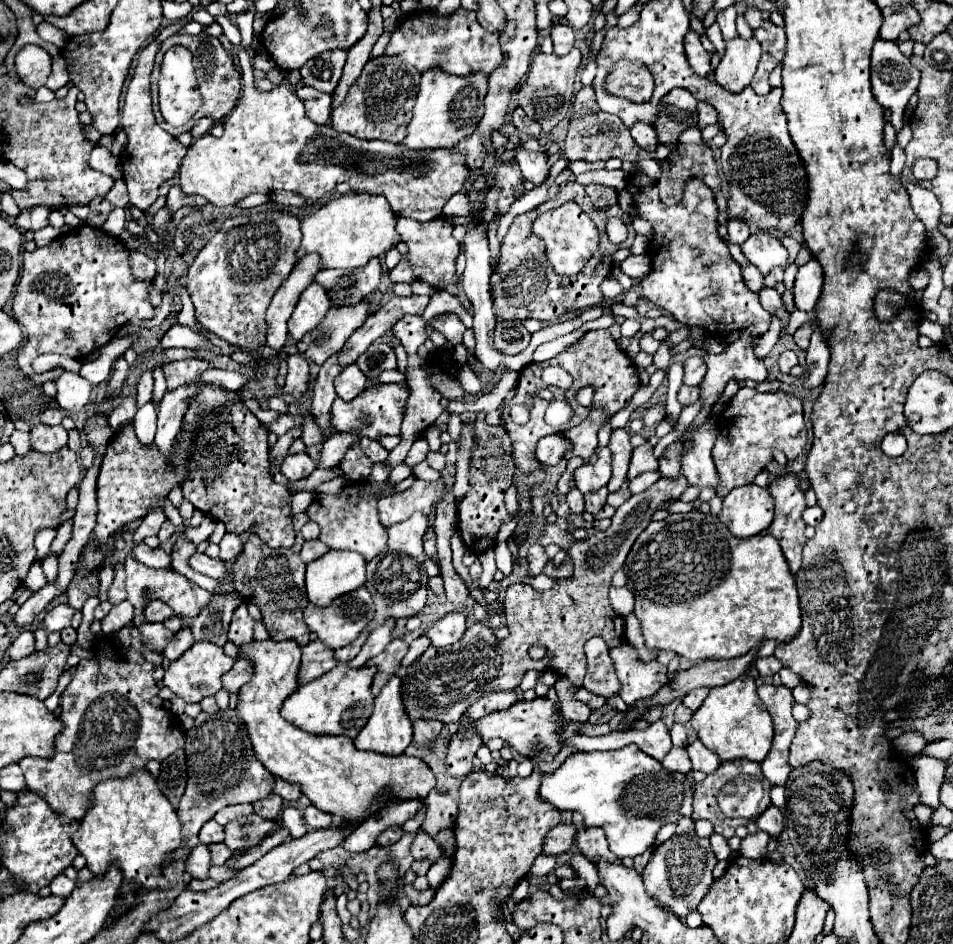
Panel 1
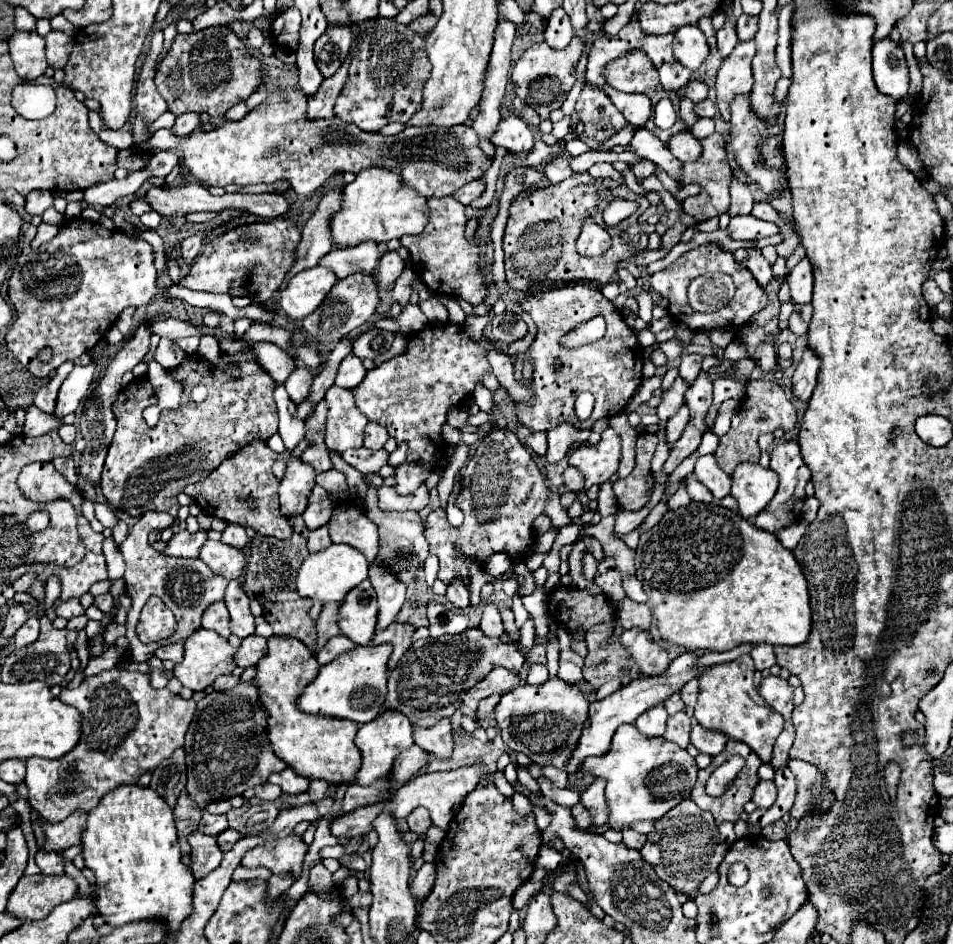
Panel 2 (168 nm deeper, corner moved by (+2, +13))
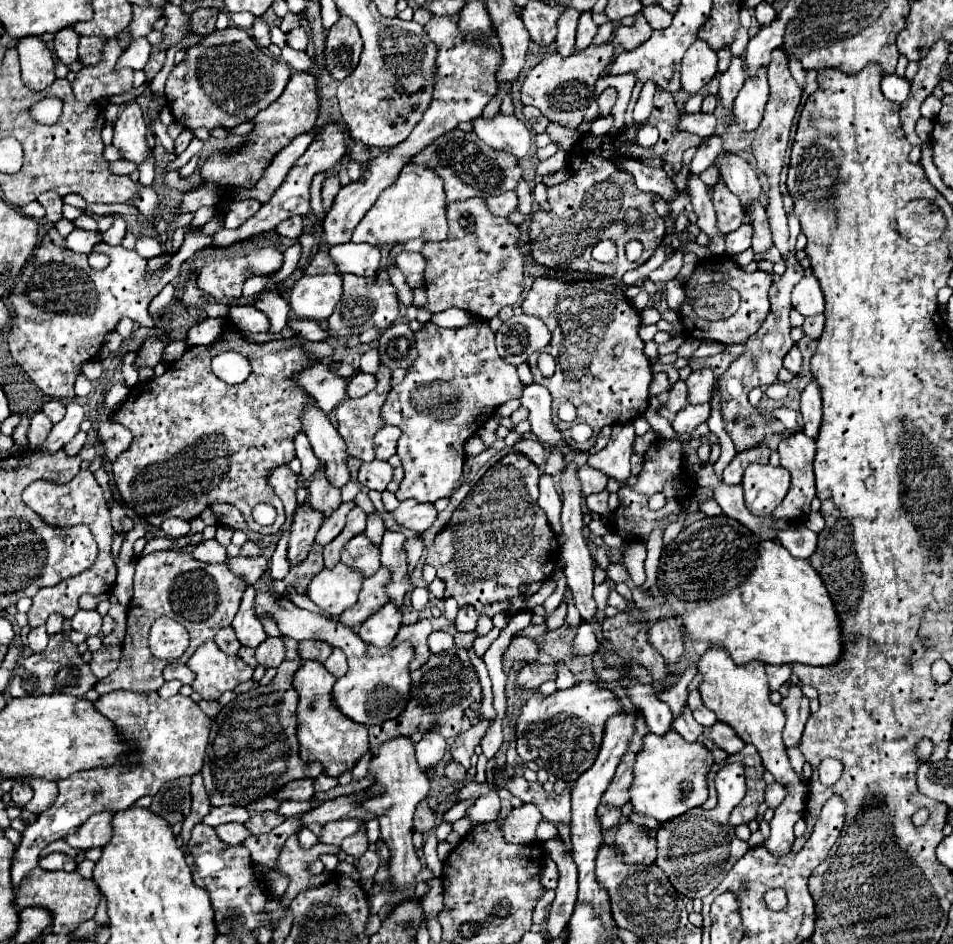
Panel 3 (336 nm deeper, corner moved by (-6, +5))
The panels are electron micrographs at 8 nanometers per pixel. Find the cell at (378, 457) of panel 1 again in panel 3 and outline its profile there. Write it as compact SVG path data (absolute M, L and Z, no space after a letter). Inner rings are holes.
M392 425L382 427L374 437L376 459L390 459L396 453L396 443L398 443L400 435L402 435L402 431L398 427L392 427Z

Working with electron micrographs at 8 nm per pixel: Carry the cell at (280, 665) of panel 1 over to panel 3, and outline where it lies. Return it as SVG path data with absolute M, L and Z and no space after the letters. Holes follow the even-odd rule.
M304 661L304 667L294 675L294 687L300 695L298 701L298 741L300 755L306 761L320 761L324 765L324 773L332 777L340 777L346 771L352 771L358 759L368 751L368 731L366 725L354 723L342 715L332 699L332 687L336 677L330 675L322 663Z

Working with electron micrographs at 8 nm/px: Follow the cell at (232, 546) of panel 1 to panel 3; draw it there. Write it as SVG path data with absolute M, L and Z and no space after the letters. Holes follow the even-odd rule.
M248 541L242 547L228 545L228 557L258 557L258 555L260 555L260 547L252 541Z

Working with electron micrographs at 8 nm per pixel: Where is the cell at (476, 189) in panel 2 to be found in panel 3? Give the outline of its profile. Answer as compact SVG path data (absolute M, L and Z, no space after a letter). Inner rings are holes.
M514 191L490 197L490 199L486 199L486 203L488 203L490 211L498 217L508 217L510 213L518 211L518 195Z

